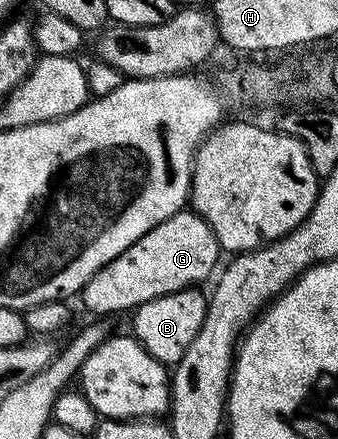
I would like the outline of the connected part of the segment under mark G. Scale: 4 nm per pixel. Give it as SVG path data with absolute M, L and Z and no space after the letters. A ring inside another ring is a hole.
M184 210L165 218L165 222L153 226L149 234L141 234L141 238L137 238L137 242L133 242L129 250L117 254L113 262L101 266L101 270L97 270L97 274L93 274L93 278L89 278L89 282L83 287L81 301L83 300L84 306L95 315L92 316L95 318L115 316L118 312L131 314L145 302L153 302L153 298L161 298L165 294L194 288L202 285L202 280L210 281L216 271L215 263L218 262L219 256L221 257L219 243L213 230L205 222L205 218L201 218L194 210Z

